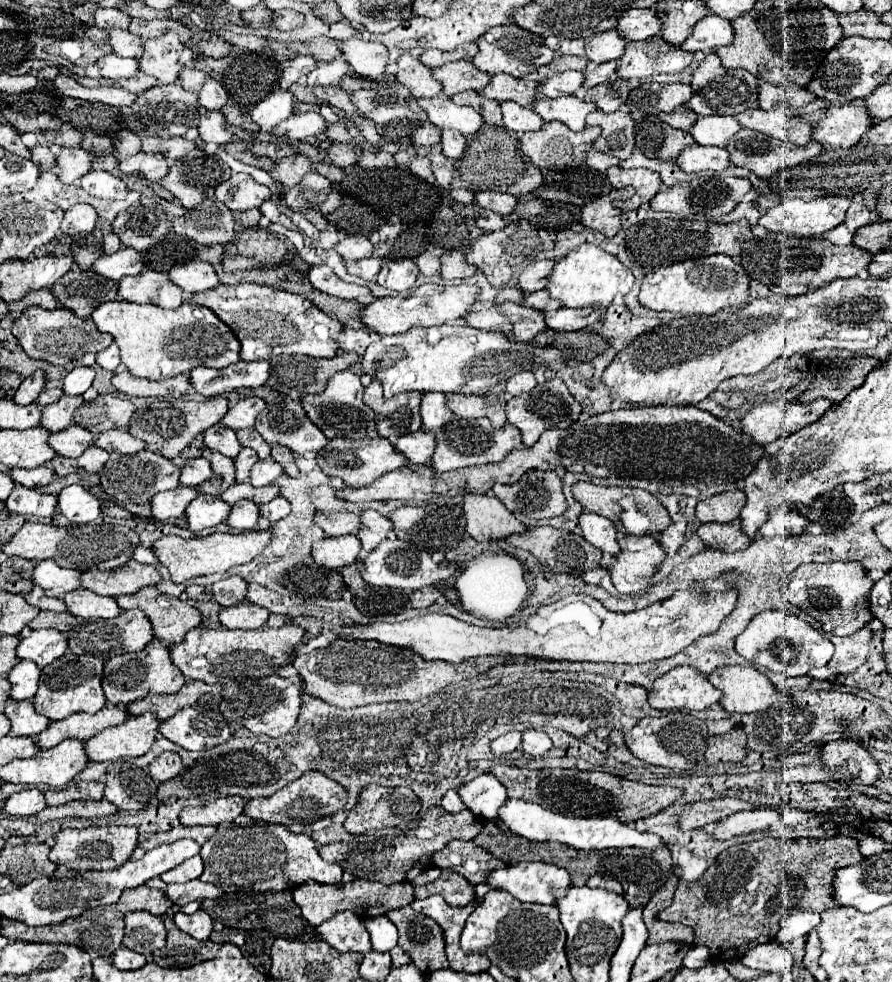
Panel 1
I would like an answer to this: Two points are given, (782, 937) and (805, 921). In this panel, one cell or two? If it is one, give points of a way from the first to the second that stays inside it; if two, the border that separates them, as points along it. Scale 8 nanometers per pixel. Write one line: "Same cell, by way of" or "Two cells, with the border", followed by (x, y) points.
Same cell, by way of (793, 928)

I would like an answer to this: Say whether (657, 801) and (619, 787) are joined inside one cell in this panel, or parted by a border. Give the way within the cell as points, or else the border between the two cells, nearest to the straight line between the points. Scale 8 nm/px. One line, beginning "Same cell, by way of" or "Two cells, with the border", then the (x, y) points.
Same cell, by way of (638, 799)

